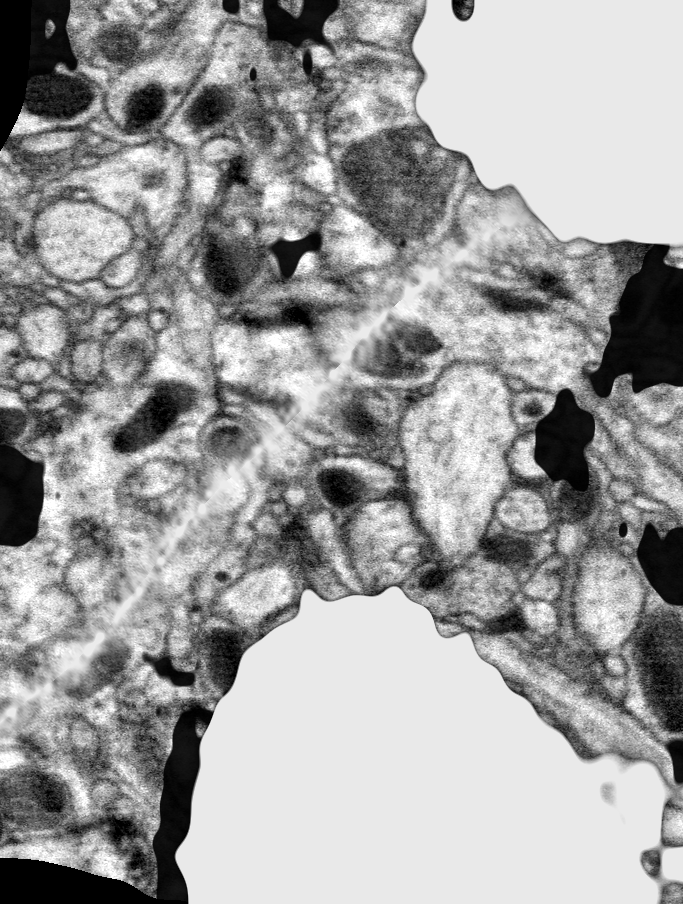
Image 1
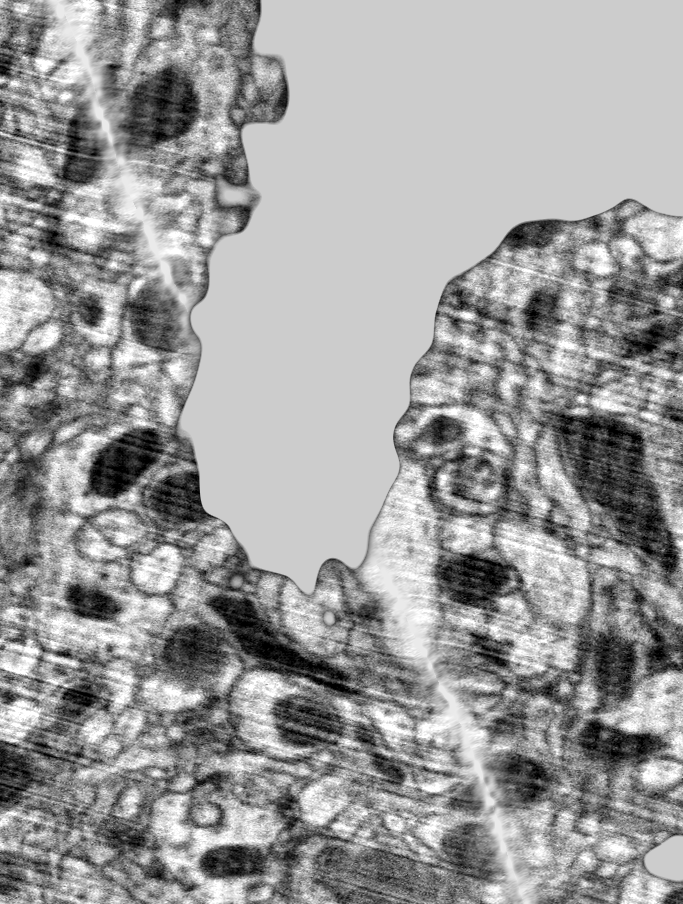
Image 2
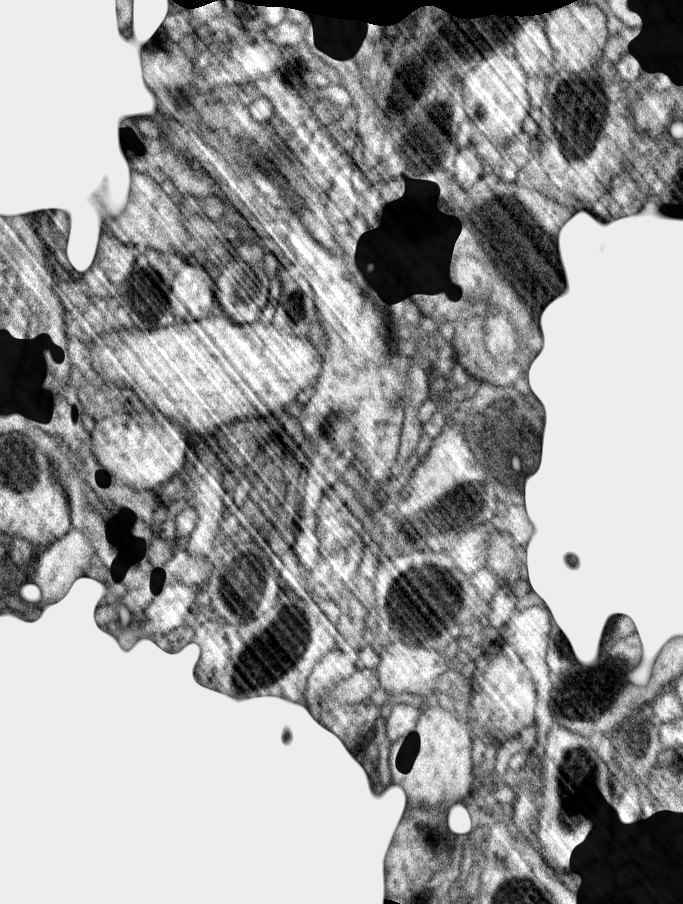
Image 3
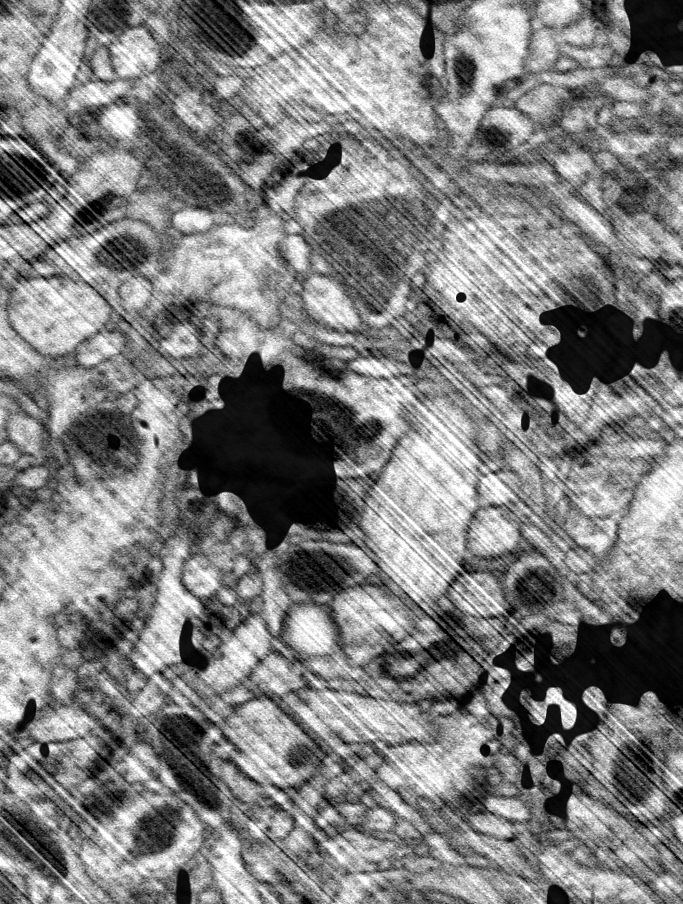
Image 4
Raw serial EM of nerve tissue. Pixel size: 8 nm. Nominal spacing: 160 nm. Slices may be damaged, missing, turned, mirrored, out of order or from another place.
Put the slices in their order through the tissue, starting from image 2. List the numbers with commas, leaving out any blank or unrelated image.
2, 3, 1, 4

